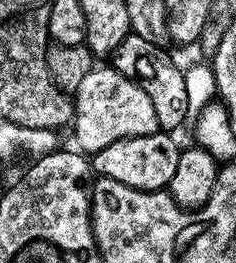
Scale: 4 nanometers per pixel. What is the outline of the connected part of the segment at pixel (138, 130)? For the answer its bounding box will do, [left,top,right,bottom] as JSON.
[73,64,159,155]

